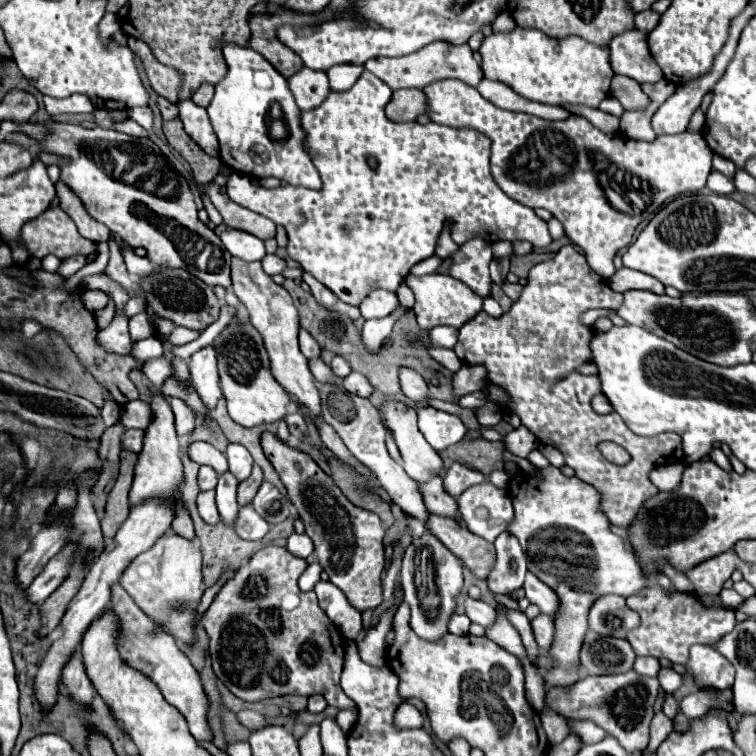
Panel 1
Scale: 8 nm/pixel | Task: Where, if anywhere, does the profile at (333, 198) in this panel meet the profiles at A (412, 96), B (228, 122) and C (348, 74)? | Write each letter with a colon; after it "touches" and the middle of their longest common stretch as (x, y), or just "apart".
A: touches (391, 119)
B: touches (311, 161)
C: touches (351, 86)

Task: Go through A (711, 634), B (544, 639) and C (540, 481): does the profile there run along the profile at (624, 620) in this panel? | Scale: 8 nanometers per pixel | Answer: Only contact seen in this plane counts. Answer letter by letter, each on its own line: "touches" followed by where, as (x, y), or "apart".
A: touches (636, 614)
B: apart
C: touches (599, 598)

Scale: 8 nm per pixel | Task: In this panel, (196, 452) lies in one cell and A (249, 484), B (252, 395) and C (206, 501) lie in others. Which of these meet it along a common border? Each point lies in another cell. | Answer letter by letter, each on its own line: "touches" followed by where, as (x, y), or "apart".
A: apart
B: apart
C: apart

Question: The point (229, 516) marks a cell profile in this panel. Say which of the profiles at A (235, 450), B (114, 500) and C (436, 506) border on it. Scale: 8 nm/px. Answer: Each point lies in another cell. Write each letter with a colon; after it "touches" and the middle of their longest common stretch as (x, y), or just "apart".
A: touches (234, 475)
B: apart
C: apart

